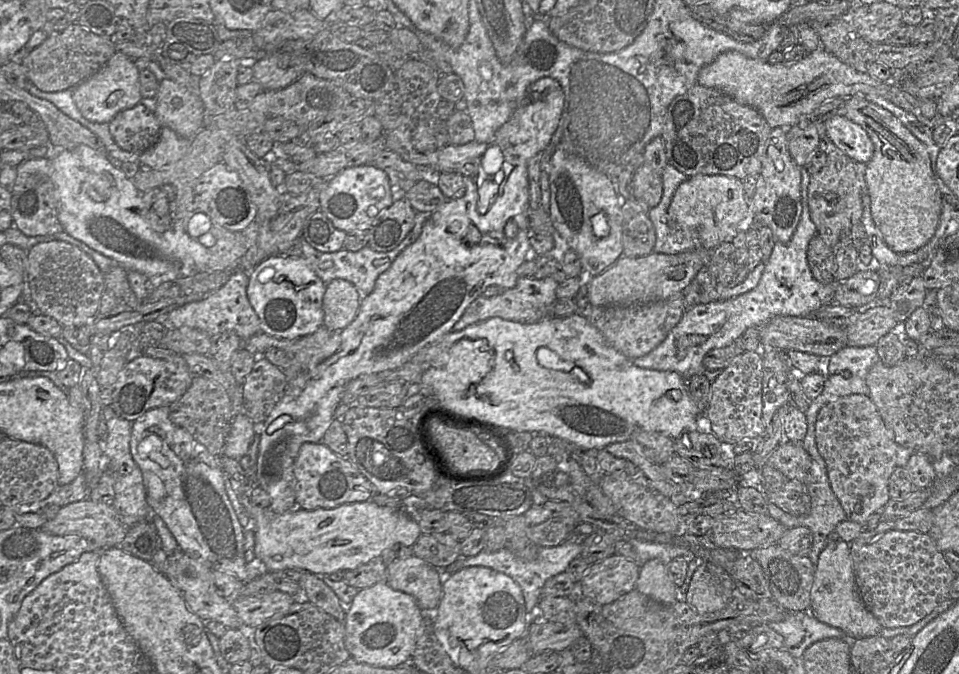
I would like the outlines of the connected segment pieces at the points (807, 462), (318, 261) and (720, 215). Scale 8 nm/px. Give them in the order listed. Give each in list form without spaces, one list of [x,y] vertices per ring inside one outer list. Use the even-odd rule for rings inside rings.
[[[785,441],[770,455],[767,464],[779,470],[787,480],[807,484],[812,460],[801,443]]]
[[[416,211],[412,230],[407,234],[402,242],[400,242],[399,245],[388,252],[378,252],[369,246],[365,246],[356,252],[343,248],[336,252],[320,252],[311,247],[301,236],[297,240],[302,249],[301,257],[305,259],[308,266],[325,284],[328,284],[334,279],[346,280],[356,287],[362,300],[373,291],[376,279],[390,267],[394,259],[419,237],[429,214],[430,213]]]
[[[723,175],[688,177],[675,190],[668,213],[669,225],[675,230],[690,233],[701,248],[712,251],[725,242],[732,242],[739,222],[747,216],[749,200],[745,198],[743,181]]]

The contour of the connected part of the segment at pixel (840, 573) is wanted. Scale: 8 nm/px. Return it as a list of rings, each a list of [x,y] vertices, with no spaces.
[[[843,540],[827,545],[815,565],[810,612],[819,621],[843,630],[856,639],[878,636],[883,626],[864,605],[852,567],[850,544]]]

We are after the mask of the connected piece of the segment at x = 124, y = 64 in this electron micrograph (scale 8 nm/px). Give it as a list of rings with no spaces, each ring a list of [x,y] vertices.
[[[115,52],[104,66],[72,89],[72,98],[86,120],[108,124],[119,112],[133,108],[141,101],[139,69],[133,59]]]

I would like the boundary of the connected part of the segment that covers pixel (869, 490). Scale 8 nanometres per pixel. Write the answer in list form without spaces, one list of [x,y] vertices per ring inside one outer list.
[[[864,395],[841,397],[825,405],[815,423],[815,441],[823,458],[830,486],[844,509],[847,520],[865,525],[871,515],[881,512],[890,501],[889,481],[897,467],[897,447],[894,434],[889,430],[873,401]]]

